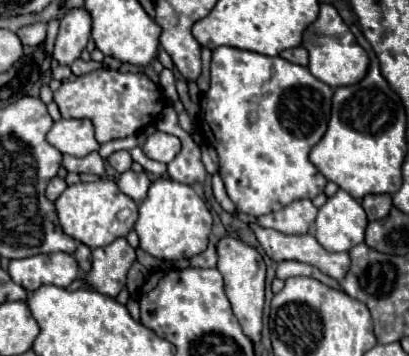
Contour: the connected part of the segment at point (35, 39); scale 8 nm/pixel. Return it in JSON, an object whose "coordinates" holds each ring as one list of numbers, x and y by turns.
{"coordinates":[[33,23,17,29,17,37,21,39,23,45,29,45,29,47,41,45,45,41,45,35,47,35,47,23]]}

